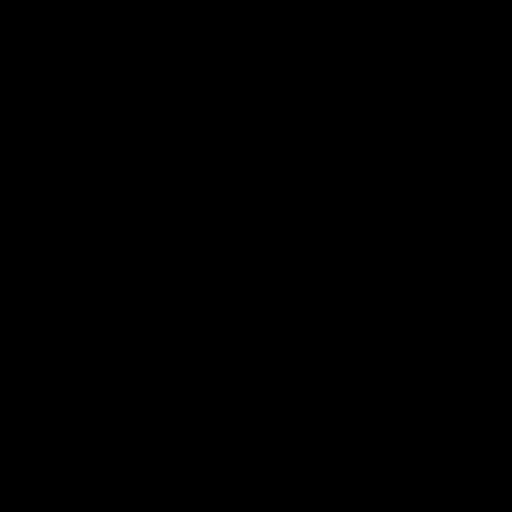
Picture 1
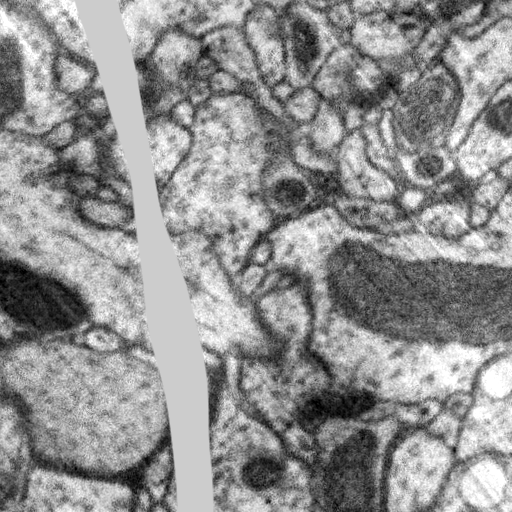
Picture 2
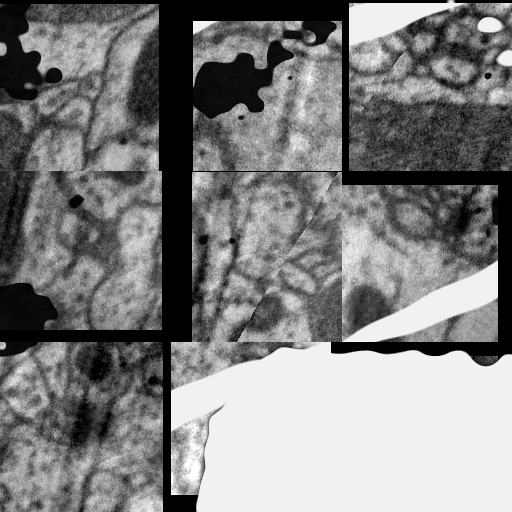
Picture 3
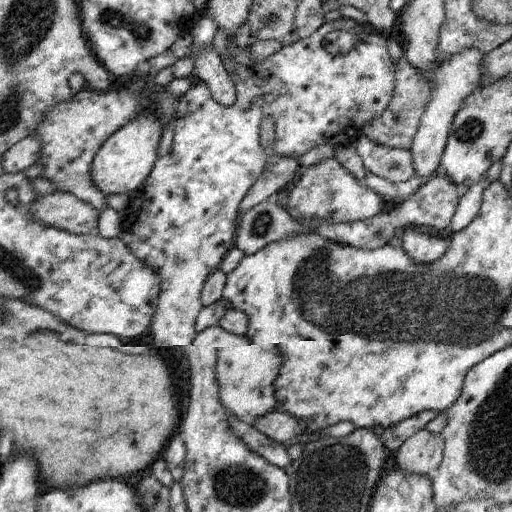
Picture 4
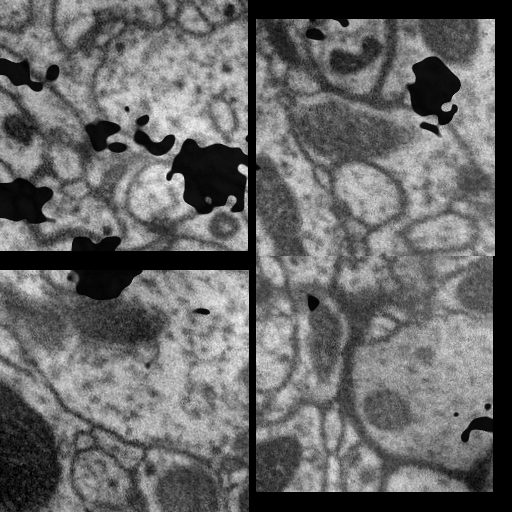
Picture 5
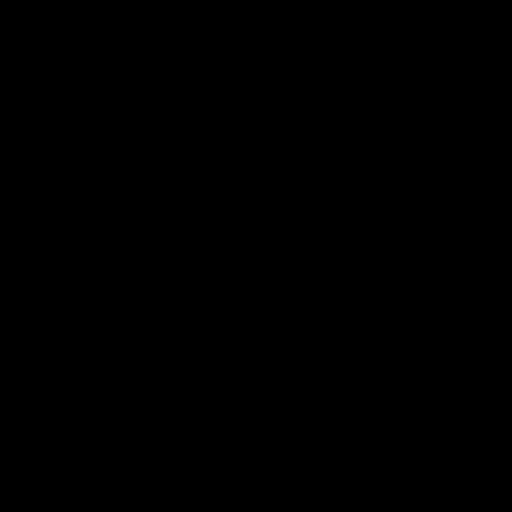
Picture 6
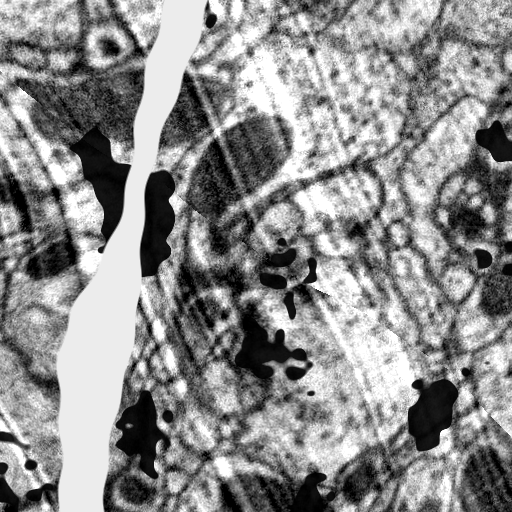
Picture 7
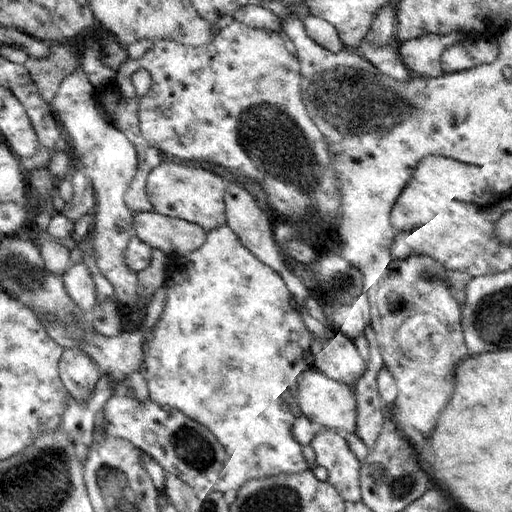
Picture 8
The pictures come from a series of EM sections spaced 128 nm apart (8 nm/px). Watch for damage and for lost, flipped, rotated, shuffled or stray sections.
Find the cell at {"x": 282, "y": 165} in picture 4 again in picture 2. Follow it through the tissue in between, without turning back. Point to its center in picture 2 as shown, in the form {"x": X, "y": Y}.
{"x": 328, "y": 130}

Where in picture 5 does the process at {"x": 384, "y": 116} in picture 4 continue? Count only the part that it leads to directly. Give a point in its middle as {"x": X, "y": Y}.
{"x": 70, "y": 74}

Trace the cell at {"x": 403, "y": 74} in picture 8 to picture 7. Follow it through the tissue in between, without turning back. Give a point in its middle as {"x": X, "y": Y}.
{"x": 107, "y": 44}

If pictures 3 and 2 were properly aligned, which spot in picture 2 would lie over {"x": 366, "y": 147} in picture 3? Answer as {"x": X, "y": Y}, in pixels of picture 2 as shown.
{"x": 359, "y": 300}

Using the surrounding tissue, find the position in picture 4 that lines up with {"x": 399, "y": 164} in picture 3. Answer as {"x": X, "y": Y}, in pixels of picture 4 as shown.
{"x": 364, "y": 323}

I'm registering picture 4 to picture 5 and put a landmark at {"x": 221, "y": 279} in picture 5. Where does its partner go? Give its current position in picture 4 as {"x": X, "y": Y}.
{"x": 269, "y": 266}

